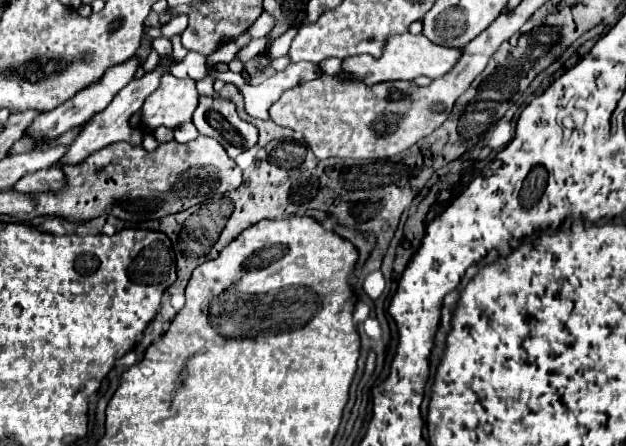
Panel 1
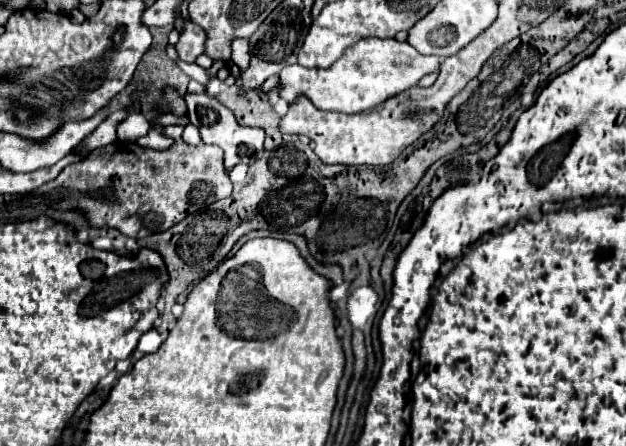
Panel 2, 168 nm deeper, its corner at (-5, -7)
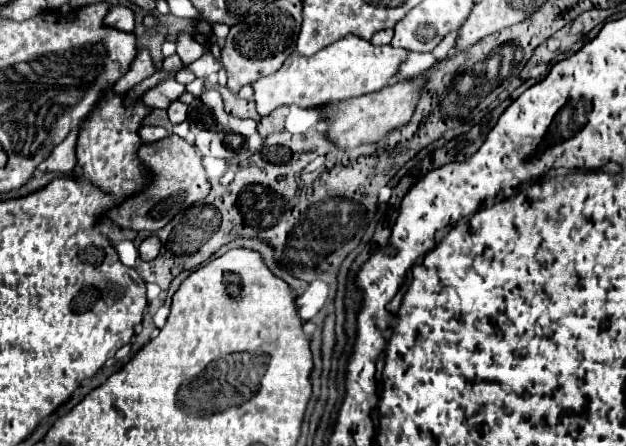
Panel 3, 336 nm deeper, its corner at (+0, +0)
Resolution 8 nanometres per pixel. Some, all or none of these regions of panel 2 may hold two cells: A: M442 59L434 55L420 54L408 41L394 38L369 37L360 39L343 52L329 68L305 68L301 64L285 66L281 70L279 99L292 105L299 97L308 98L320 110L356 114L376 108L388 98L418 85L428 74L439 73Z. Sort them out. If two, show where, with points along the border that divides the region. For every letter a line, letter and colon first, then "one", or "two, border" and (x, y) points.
A: one

